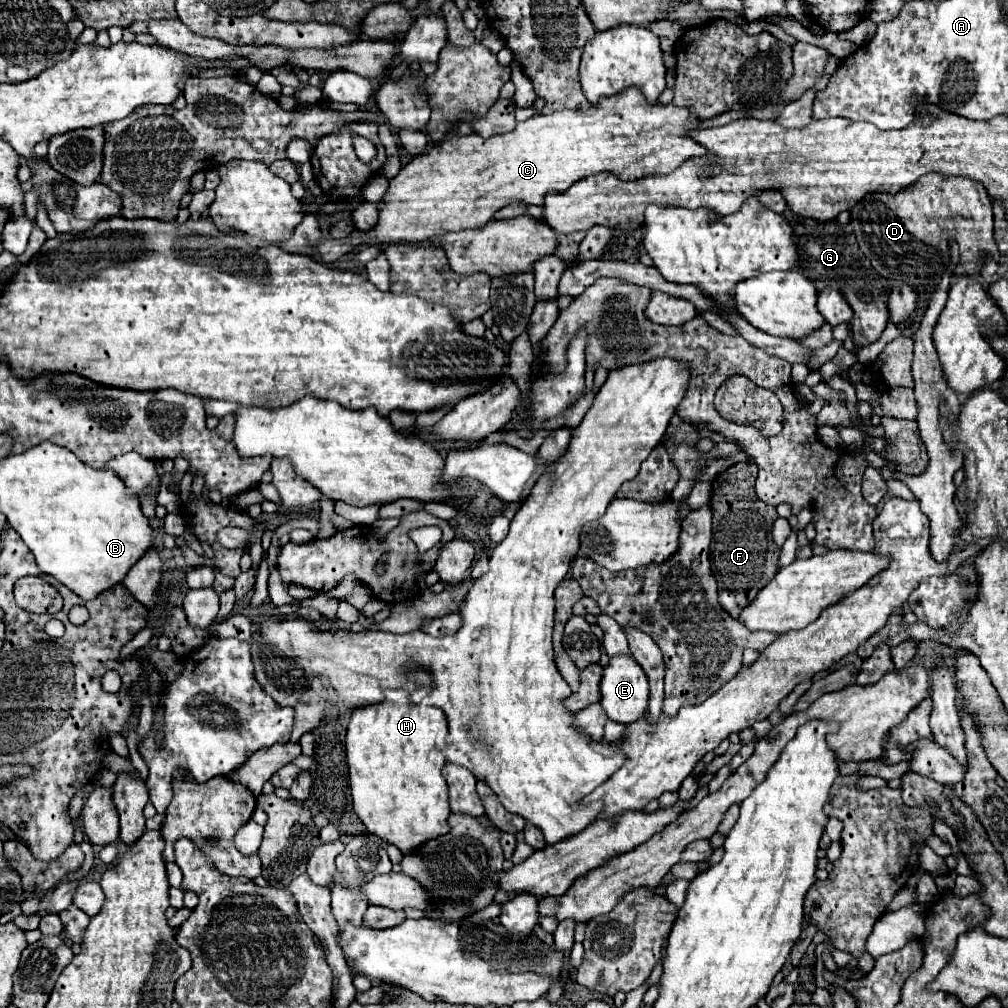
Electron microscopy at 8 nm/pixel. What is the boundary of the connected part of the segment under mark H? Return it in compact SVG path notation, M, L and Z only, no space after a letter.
M399 691L397 701L355 709L347 727L347 765L355 813L369 833L395 845L401 853L411 853L411 849L417 849L423 841L449 833L447 819L451 815L449 789L441 775L447 745L445 715L437 707L409 701L409 695L411 693Z

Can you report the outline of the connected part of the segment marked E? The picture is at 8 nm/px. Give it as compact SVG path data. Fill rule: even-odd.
M617 655L611 657L609 665L603 669L603 681L601 681L601 705L607 713L607 717L615 723L629 725L631 721L639 721L643 713L647 713L647 701L649 701L649 683L643 673L643 669L633 661L629 655Z

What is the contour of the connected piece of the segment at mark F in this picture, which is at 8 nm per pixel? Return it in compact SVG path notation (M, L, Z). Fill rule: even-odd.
M745 461L745 463L737 463L737 465L729 467L727 471L719 473L715 477L715 481L711 483L711 503L709 503L713 509L711 567L713 567L713 575L717 579L717 585L719 585L719 601L733 617L739 617L743 605L749 605L755 599L755 593L759 593L759 589L763 589L763 585L767 585L771 581L771 577L775 577L777 559L781 553L781 549L773 543L773 537L771 537L771 529L777 519L777 511L773 505L765 505L763 501L759 501L753 495L755 479L757 479L757 465L753 461Z

